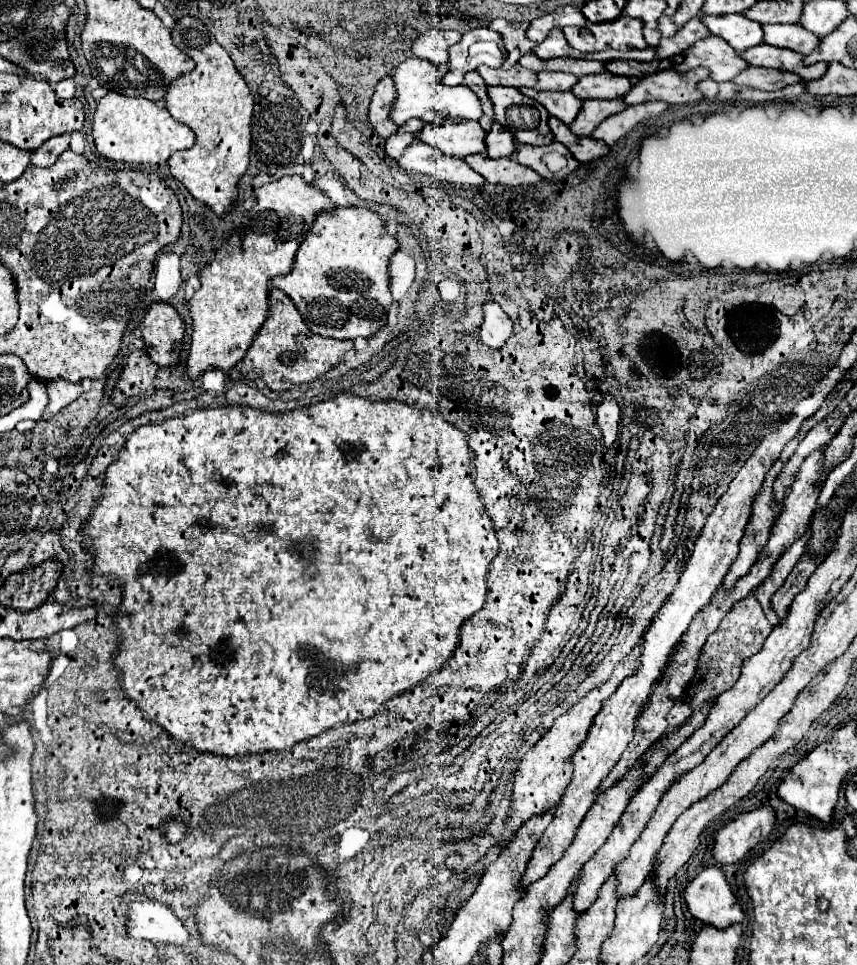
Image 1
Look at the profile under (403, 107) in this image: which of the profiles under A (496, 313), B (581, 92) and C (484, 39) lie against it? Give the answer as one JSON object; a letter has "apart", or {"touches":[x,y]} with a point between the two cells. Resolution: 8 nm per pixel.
{"A":"apart","B":"apart","C":{"touches":[449,85]}}

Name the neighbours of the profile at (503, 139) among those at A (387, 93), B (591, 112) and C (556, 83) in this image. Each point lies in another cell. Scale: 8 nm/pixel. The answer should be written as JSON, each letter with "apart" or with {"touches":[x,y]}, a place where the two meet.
{"A":"apart","B":"apart","C":"apart"}

